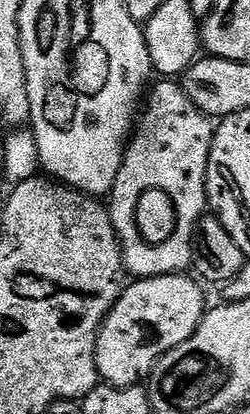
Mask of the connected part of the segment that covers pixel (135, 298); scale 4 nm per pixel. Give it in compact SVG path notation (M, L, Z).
M172 273L162 277L142 277L126 284L121 291L121 298L117 300L115 307L111 307L101 330L97 333L95 363L98 378L104 384L112 385L114 389L140 386L152 374L153 368L157 366L163 354L179 347L179 343L187 343L187 339L195 335L199 323L207 312L207 304L205 305L205 293L200 289L202 286L192 276L190 277L185 273Z

